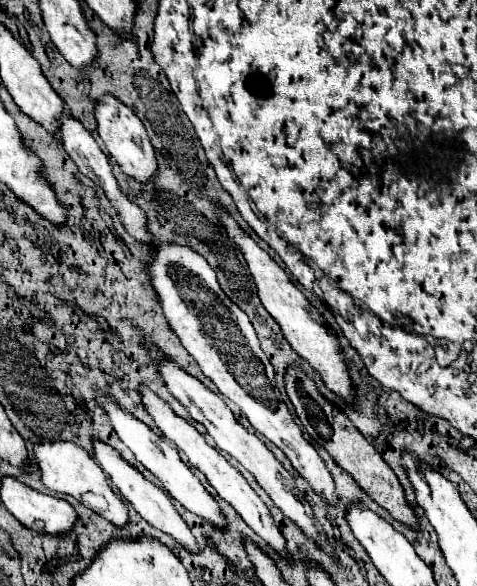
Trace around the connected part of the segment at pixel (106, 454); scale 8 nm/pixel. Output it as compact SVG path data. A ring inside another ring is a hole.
M94 441L94 453L96 453L96 461L98 461L98 465L102 467L102 471L104 471L104 473L110 477L110 481L118 487L120 495L134 505L134 509L140 513L142 519L146 519L152 527L156 527L156 529L164 531L166 535L170 535L172 539L176 539L176 543L182 545L186 551L190 551L190 553L198 553L198 551L200 551L198 545L196 545L194 535L192 535L190 529L188 529L188 525L186 525L184 519L178 515L178 511L174 509L170 497L168 497L160 487L156 487L154 483L150 483L148 479L144 479L144 475L142 475L138 469L134 469L132 465L128 465L126 461L122 461L122 457L120 457L114 449L108 449L108 445L104 445L104 443L100 443L100 441Z

